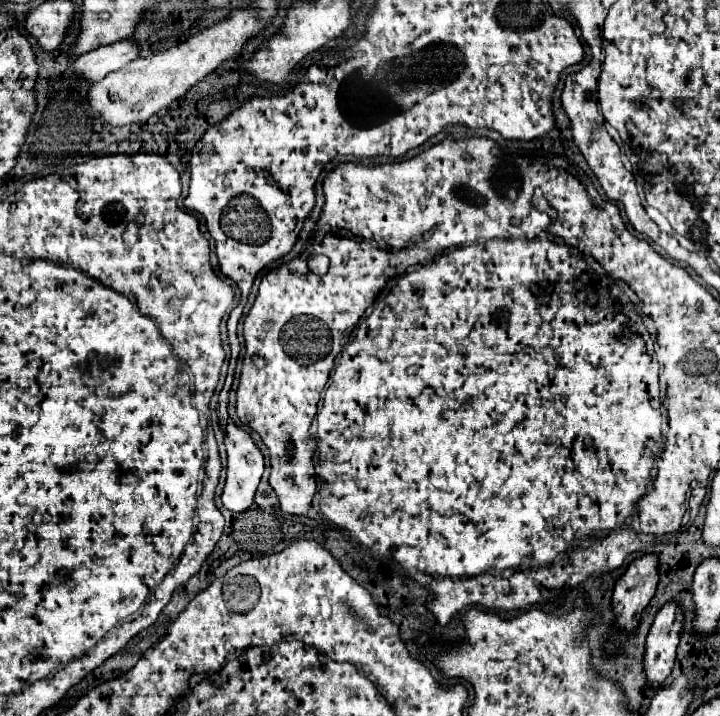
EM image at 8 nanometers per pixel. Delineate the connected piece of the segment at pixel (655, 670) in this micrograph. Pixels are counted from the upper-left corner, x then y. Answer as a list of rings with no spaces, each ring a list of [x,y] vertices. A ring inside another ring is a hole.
[[[672,602],[664,604],[654,618],[654,624],[646,638],[646,652],[642,662],[650,688],[658,688],[674,668],[682,620],[682,610]]]

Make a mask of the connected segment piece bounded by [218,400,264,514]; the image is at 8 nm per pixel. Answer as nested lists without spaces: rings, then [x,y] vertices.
[[[220,400],[220,406],[218,406],[218,410],[220,410],[220,414],[222,414],[222,416],[220,416],[220,422],[224,424],[224,430],[228,430],[228,432],[226,432],[226,440],[224,440],[226,450],[228,450],[228,462],[226,462],[228,474],[226,474],[226,486],[224,486],[224,492],[222,492],[222,504],[224,504],[230,512],[240,514],[240,512],[248,510],[250,504],[254,502],[254,494],[256,494],[258,482],[260,482],[262,472],[264,472],[264,456],[260,454],[260,450],[256,448],[256,444],[252,442],[252,438],[250,438],[248,434],[242,434],[242,430],[234,426],[234,422],[230,420],[230,416],[226,414],[226,402],[228,402],[228,400]]]

